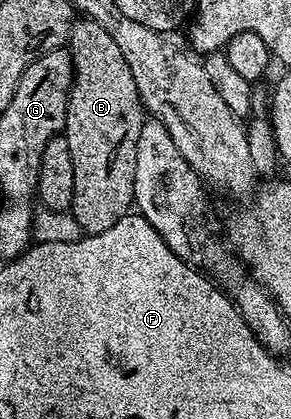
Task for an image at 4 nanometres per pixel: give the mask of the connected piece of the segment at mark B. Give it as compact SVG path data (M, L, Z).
M87 16L81 19L73 21L66 43L72 55L72 91L62 137L70 144L70 156L74 156L74 200L70 213L81 231L89 235L114 228L133 209L134 164L146 111L122 48L114 44L102 24Z

